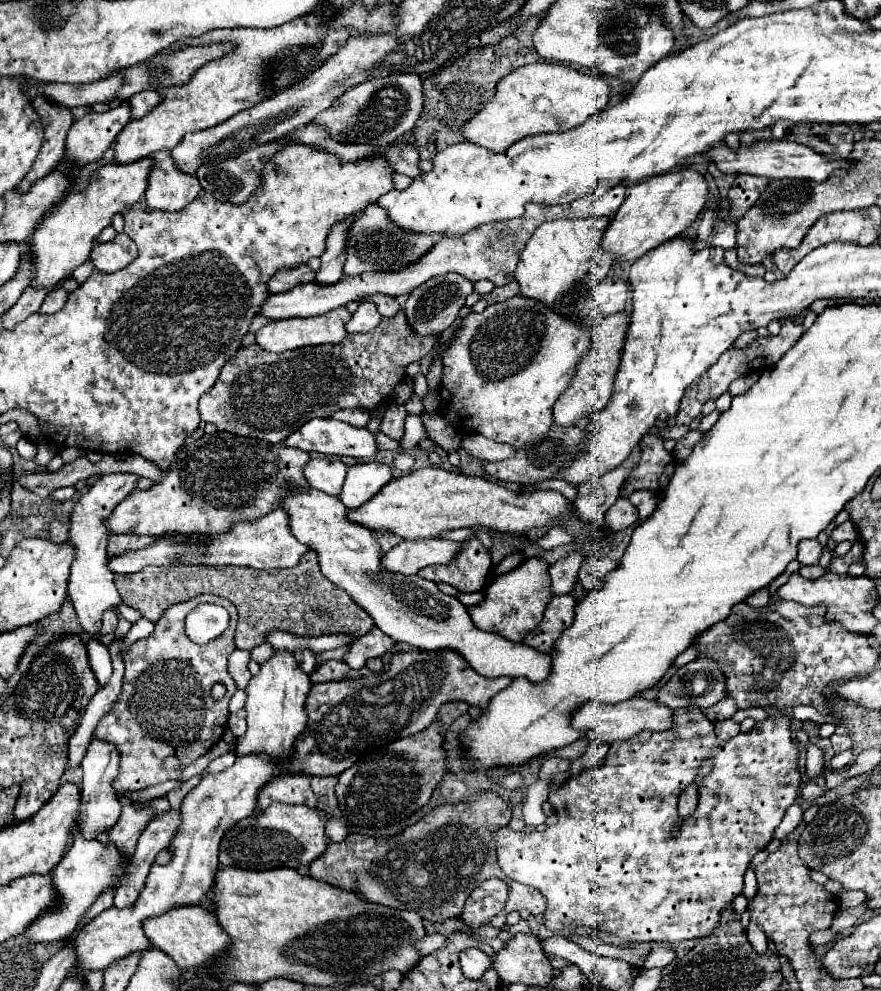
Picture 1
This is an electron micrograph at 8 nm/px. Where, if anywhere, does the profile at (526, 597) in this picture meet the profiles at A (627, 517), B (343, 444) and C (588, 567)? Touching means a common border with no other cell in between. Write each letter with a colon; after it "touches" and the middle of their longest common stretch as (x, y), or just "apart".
A: apart
B: apart
C: apart

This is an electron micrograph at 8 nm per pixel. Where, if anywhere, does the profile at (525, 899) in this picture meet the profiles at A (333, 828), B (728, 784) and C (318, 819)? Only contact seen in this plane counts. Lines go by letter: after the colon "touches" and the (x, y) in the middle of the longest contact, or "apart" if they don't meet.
A: touches (341, 840)
B: touches (513, 878)
C: touches (320, 854)

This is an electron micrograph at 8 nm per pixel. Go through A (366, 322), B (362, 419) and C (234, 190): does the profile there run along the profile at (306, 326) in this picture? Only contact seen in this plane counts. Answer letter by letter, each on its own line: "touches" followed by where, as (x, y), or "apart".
A: touches (346, 324)
B: apart
C: apart

